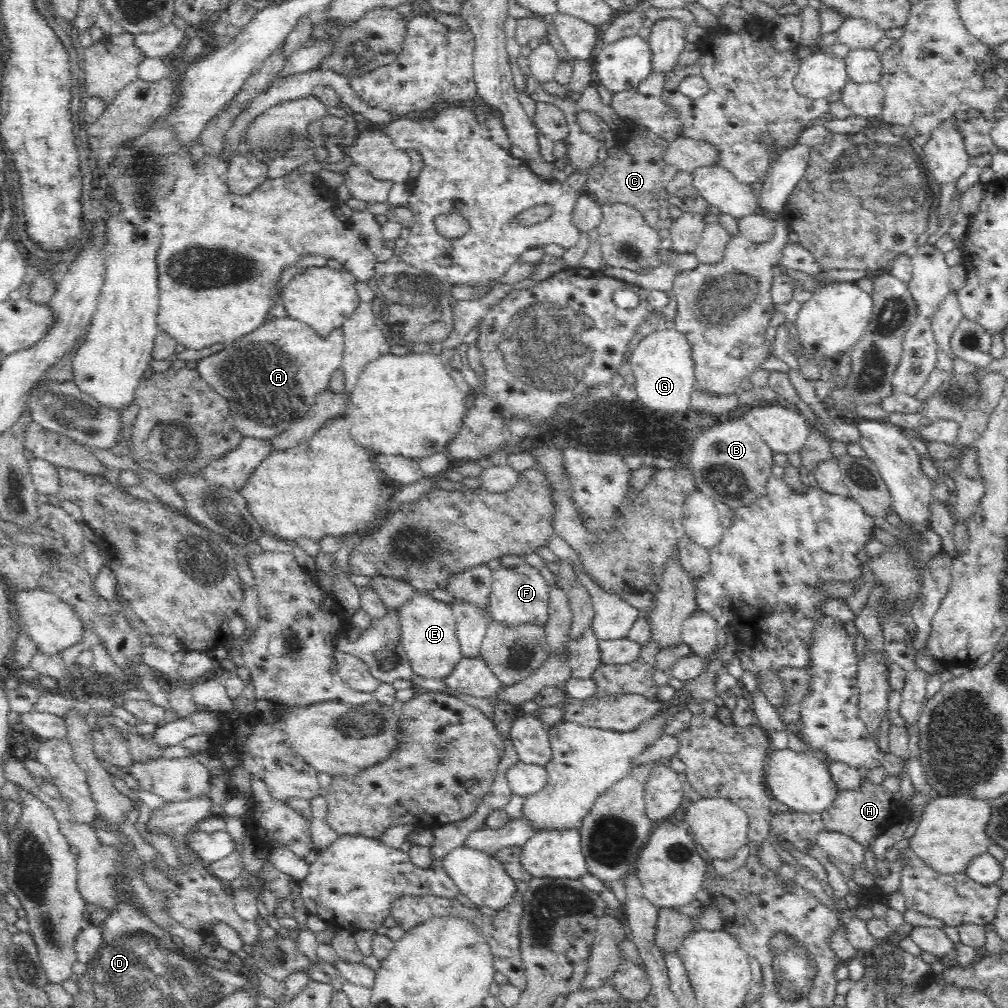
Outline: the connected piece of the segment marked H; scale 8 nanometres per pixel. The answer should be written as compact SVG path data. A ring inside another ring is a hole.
M864 773L862 791L840 791L834 803L821 813L826 831L842 832L858 840L865 848L874 845L882 830L905 819L906 802L904 794L890 794L884 791L882 784L874 784Z

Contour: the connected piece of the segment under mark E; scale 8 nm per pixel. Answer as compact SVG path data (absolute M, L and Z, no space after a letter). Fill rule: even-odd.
M416 594L397 610L400 646L406 651L413 674L424 678L447 677L463 657L456 634L456 619L448 604L427 594Z

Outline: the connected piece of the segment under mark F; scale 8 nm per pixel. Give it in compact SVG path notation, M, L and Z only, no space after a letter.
M520 556L520 562L515 567L493 570L493 585L487 598L486 614L494 622L506 626L530 623L538 628L546 627L549 619L547 599L549 585L545 581L546 577L545 572L532 567L524 561L523 556Z

